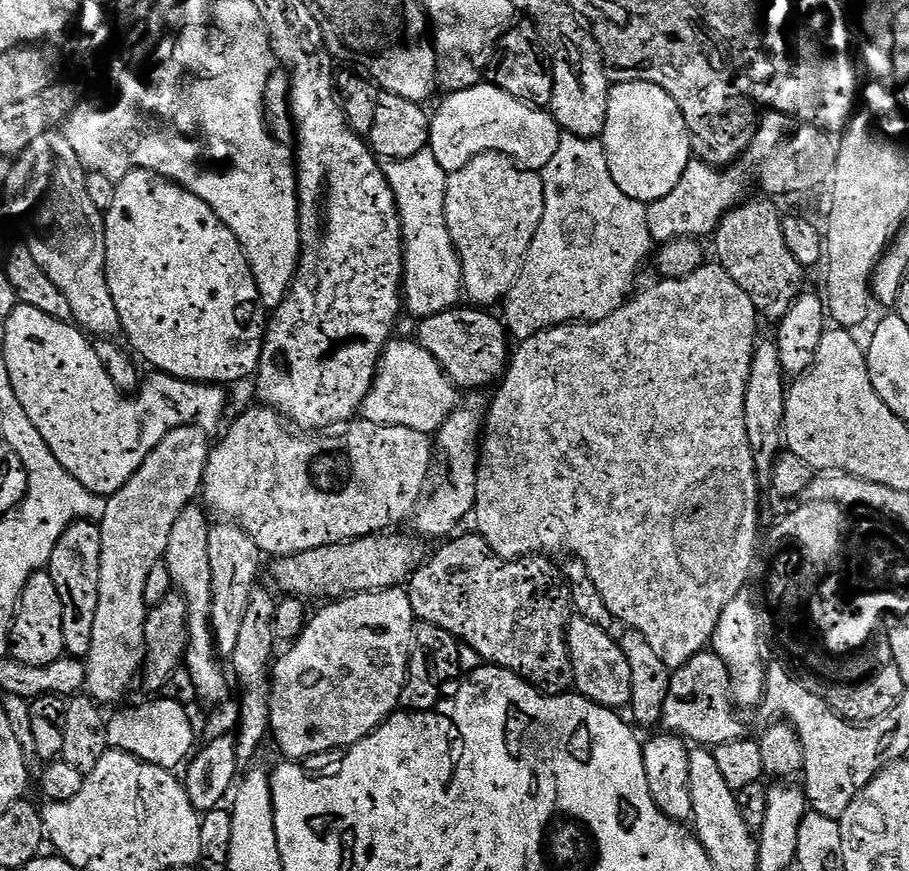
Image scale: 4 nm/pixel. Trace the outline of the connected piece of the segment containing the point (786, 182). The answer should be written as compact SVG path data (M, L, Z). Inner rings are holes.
M765 111L759 117L756 133L742 162L723 168L693 158L682 178L678 178L678 186L674 186L666 198L647 205L648 225L653 241L711 237L720 219L731 208L744 203L749 195L748 183L755 176L764 191L761 193L768 198L792 196L795 192L812 192L819 184L827 185L836 171L837 147L837 141L822 129L805 124L794 116Z

